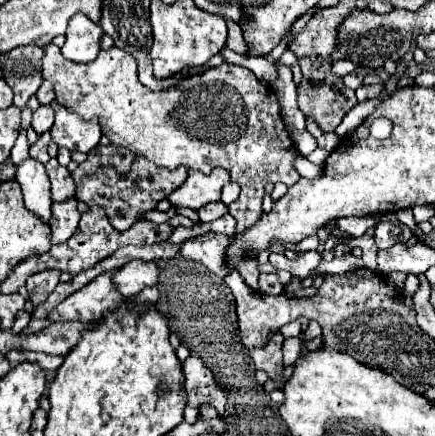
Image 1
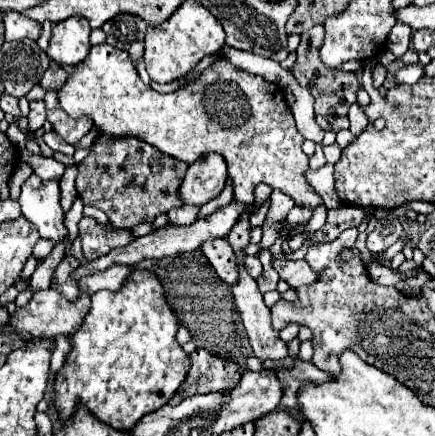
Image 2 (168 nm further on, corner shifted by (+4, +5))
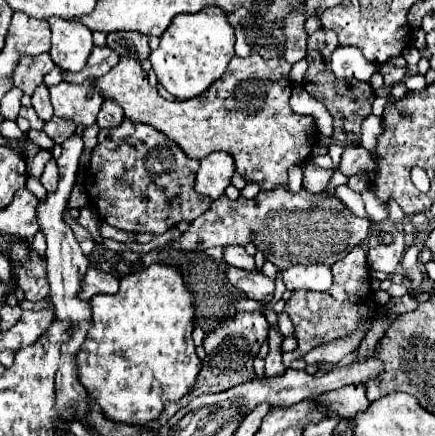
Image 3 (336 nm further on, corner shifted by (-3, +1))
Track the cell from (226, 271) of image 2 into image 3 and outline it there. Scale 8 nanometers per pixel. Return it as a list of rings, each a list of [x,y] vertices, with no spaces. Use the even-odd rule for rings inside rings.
[[[227,267],[227,277],[249,299],[255,299],[255,301],[261,301],[261,303],[271,303],[273,301],[275,281],[265,277],[263,273],[243,271],[243,269],[237,269],[237,267]]]

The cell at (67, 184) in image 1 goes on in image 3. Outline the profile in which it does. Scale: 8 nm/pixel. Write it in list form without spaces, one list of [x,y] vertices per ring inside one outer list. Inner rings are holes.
[[[51,159],[47,165],[45,165],[45,171],[41,175],[41,185],[47,189],[47,193],[53,193],[57,189],[57,181],[59,181],[59,171],[57,171],[57,163],[55,159]]]

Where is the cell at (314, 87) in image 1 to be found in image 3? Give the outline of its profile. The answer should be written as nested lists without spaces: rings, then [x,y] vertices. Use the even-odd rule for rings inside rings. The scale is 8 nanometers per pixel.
[[[319,29],[309,37],[307,43],[307,63],[309,69],[303,77],[303,87],[309,95],[313,95],[317,101],[321,101],[327,111],[333,115],[335,123],[335,133],[333,139],[343,141],[347,145],[357,145],[361,141],[361,121],[371,115],[371,105],[373,105],[373,89],[369,83],[357,81],[357,79],[337,79],[331,71],[331,53],[339,45],[337,35],[331,29]]]

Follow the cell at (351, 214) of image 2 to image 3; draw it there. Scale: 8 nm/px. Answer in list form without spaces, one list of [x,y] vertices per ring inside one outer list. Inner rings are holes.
[[[277,185],[275,189],[261,191],[255,199],[239,197],[237,201],[227,199],[225,195],[215,199],[209,207],[209,211],[203,213],[203,217],[197,217],[189,229],[171,245],[175,249],[185,251],[203,251],[209,247],[227,247],[227,245],[241,245],[253,243],[267,261],[277,265],[281,271],[289,265],[305,265],[305,263],[321,263],[321,265],[333,265],[335,261],[343,259],[355,245],[361,245],[369,235],[371,221],[355,217],[335,195],[331,195],[327,189],[321,193],[309,193],[301,189],[299,193],[291,193],[287,185]]]

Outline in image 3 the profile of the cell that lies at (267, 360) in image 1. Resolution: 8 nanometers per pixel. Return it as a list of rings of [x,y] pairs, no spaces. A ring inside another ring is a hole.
[[[365,383],[345,385],[343,389],[335,389],[317,397],[323,405],[327,405],[327,417],[355,417],[367,409],[369,399],[365,397]]]

